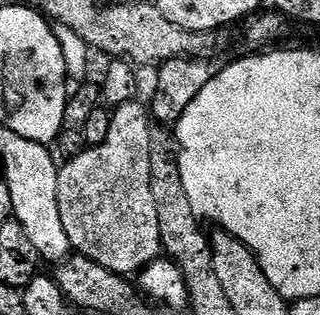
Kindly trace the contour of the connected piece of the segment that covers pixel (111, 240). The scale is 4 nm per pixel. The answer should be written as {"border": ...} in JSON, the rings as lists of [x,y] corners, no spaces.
{"border":[[[135,100],[117,107],[112,113],[112,128],[108,131],[108,140],[99,146],[91,146],[73,155],[66,163],[61,163],[56,184],[56,204],[60,208],[60,220],[64,224],[64,232],[68,232],[68,240],[71,247],[77,253],[83,254],[88,260],[100,264],[100,268],[108,268],[108,272],[123,276],[134,276],[159,261],[163,253],[162,241],[160,240],[160,212],[157,211],[156,196],[152,194],[152,115],[141,101]]]}

